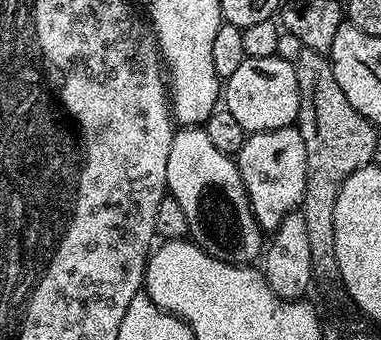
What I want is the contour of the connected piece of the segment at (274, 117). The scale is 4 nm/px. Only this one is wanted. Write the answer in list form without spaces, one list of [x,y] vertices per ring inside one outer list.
[[[277,56],[268,59],[246,57],[238,70],[225,78],[224,108],[240,122],[248,135],[294,125],[299,107],[300,91],[293,64]]]

